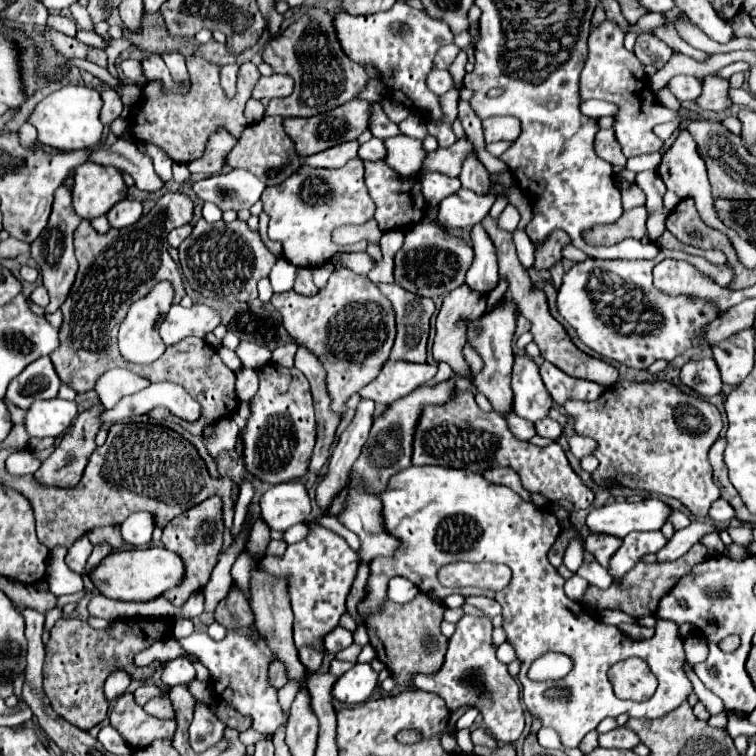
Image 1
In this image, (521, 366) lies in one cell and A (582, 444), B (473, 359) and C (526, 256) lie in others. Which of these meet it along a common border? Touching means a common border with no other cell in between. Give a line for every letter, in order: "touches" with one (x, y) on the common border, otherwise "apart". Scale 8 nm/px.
A: apart
B: apart
C: apart

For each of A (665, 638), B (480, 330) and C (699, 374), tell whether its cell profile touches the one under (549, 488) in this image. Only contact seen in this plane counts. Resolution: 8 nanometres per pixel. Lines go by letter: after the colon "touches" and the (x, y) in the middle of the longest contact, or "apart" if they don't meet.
A: touches (448, 467)
B: touches (497, 412)
C: apart

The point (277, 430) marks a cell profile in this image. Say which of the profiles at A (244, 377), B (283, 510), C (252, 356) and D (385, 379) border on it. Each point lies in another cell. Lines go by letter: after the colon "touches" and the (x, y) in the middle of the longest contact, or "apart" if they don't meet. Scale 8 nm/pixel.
A: touches (258, 385)
B: touches (285, 482)
C: touches (264, 365)
D: apart

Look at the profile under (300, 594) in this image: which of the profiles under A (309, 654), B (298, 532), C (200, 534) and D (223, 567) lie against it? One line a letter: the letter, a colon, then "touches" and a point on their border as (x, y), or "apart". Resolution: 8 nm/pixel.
A: touches (311, 645)
B: touches (303, 538)
C: apart
D: apart

